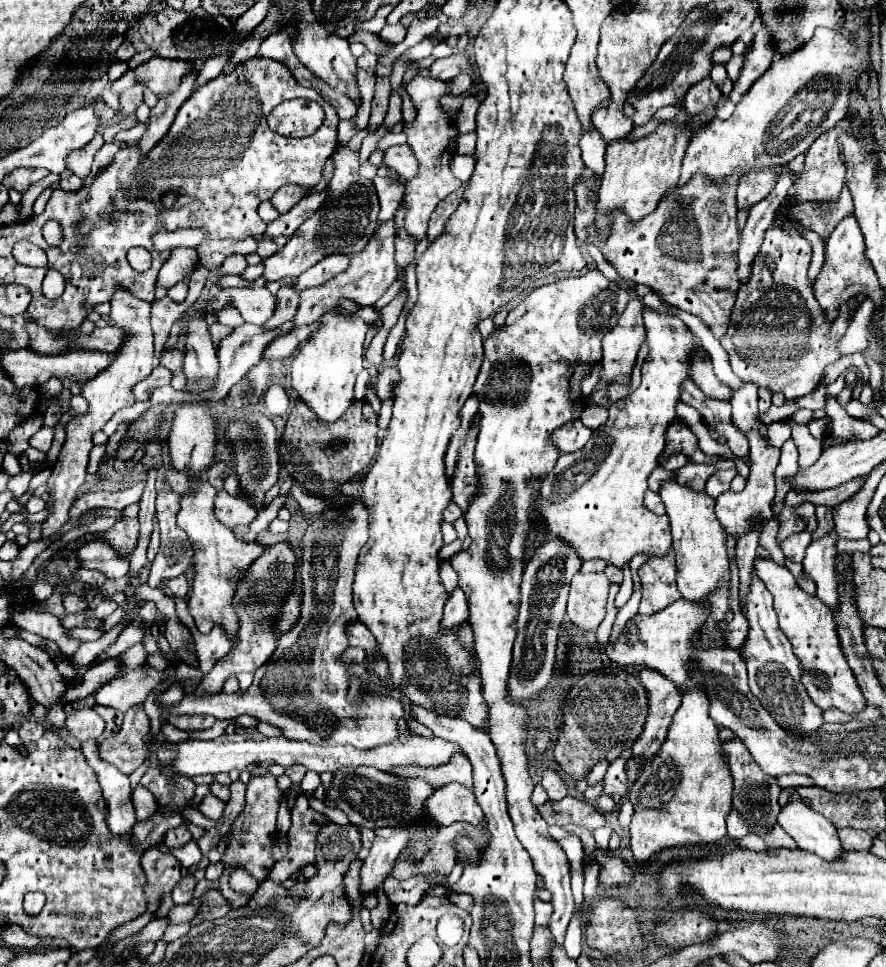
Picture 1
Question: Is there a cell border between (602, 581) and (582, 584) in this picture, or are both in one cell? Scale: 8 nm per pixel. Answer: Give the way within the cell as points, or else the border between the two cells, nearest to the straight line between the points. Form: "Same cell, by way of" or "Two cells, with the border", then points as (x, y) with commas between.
Same cell, by way of (595, 580)

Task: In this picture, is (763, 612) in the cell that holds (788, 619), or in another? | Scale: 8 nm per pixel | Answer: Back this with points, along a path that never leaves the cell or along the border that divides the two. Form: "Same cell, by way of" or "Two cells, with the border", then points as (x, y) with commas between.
Two cells, with the border (754, 574), (756, 578), (760, 579), (760, 582), (764, 583), (767, 591), (771, 593), (780, 630), (783, 631), (791, 642), (793, 653), (797, 658)

